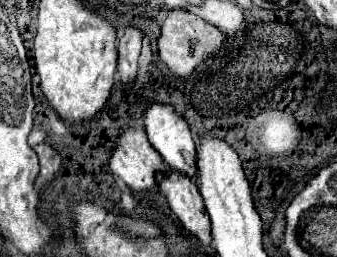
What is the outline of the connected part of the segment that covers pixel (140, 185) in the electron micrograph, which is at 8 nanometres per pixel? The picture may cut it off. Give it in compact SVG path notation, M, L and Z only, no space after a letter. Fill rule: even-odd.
M143 126L125 130L125 134L117 140L109 168L113 176L135 194L159 190L157 174L167 174L167 164L149 144Z

